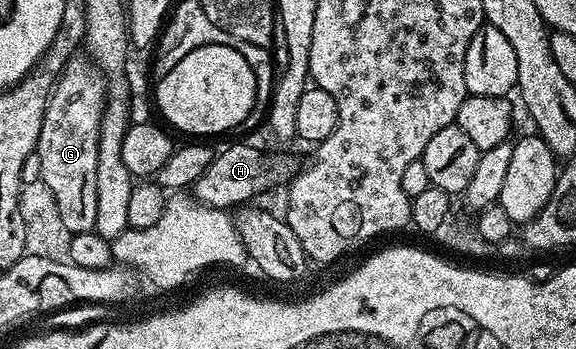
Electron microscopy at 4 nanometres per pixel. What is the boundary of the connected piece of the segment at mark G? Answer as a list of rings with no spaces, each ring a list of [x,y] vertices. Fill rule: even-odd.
[[[75,54],[64,65],[62,73],[56,76],[55,87],[51,90],[45,105],[44,120],[41,122],[40,139],[36,143],[34,150],[34,158],[39,158],[39,171],[43,174],[42,186],[49,192],[49,198],[56,202],[57,211],[60,214],[61,222],[65,225],[65,229],[71,232],[72,235],[80,235],[86,231],[94,231],[95,222],[97,221],[97,147],[99,145],[99,126],[103,120],[103,110],[107,107],[109,98],[108,86],[106,78],[98,67],[91,61],[88,56]]]

